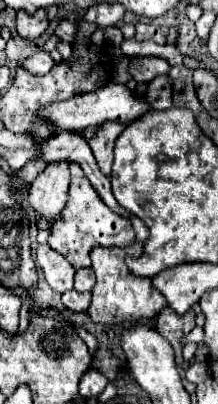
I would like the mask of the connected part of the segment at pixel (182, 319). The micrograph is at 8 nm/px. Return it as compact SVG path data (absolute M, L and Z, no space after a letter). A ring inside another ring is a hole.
M166 307L166 309L162 309L162 313L156 319L156 331L160 335L164 335L164 339L168 339L168 343L172 345L178 365L182 363L182 343L180 343L180 339L194 329L194 325L196 325L194 317L196 315L194 315L192 309L186 311L184 315L178 315L170 307Z

